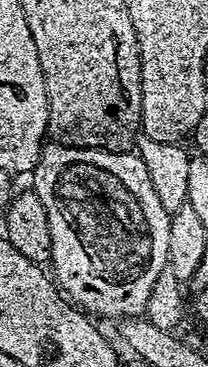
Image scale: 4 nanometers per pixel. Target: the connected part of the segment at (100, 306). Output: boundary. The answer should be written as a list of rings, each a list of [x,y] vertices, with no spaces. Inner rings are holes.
[[[56,142],[45,147],[40,153],[40,161],[32,169],[30,179],[32,179],[31,187],[38,194],[38,198],[42,198],[42,206],[46,206],[46,218],[50,218],[50,238],[52,239],[50,272],[61,293],[77,308],[93,317],[139,317],[144,312],[146,302],[150,302],[150,290],[154,290],[154,282],[158,282],[158,274],[162,274],[169,267],[168,251],[170,250],[171,215],[166,210],[162,210],[162,202],[158,202],[158,194],[154,194],[150,174],[146,174],[146,162],[142,162],[140,155],[132,150],[108,152],[104,148],[71,148],[69,144]]]

